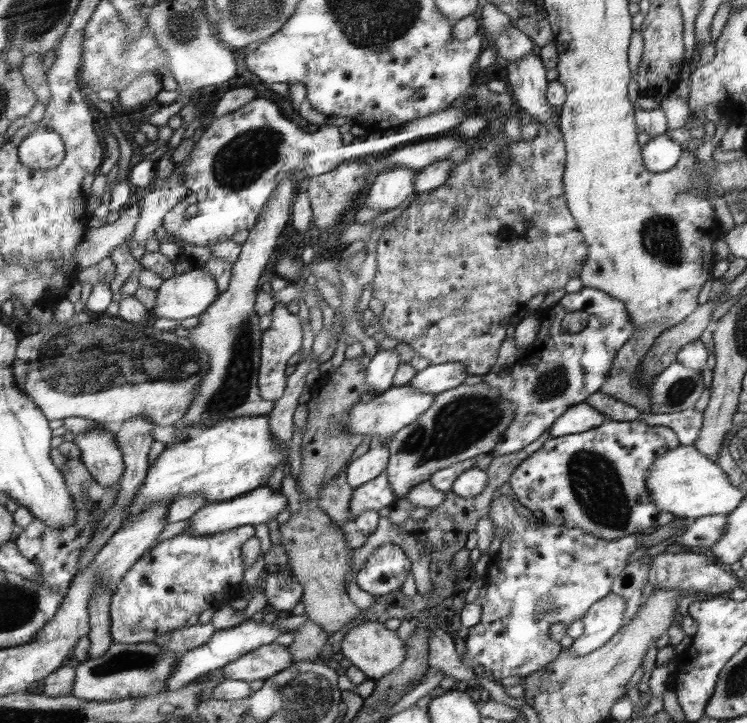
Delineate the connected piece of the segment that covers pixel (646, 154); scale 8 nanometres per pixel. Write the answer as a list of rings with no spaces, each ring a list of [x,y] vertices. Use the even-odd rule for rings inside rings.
[[[670,134],[652,136],[643,148],[643,158],[648,171],[669,172],[679,165],[683,149]]]

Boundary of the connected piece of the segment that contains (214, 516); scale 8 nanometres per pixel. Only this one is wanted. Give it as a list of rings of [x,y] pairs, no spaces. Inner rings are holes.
[[[267,484],[262,485],[258,489],[251,490],[251,493],[232,498],[232,500],[207,503],[206,506],[194,514],[194,517],[190,518],[188,528],[182,534],[190,534],[192,536],[220,534],[239,527],[268,523],[273,518],[277,518],[278,514],[287,505],[288,500],[280,490],[276,491]]]

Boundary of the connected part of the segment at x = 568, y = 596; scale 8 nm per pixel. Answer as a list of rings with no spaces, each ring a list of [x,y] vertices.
[[[501,495],[492,500],[489,512],[494,529],[504,530],[504,538],[485,573],[484,585],[488,588],[485,597],[479,600],[482,607],[480,622],[469,628],[470,632],[465,639],[466,654],[461,656],[461,661],[470,669],[477,665],[483,666],[499,682],[506,676],[530,676],[546,668],[563,653],[559,642],[550,638],[550,627],[558,623],[570,625],[581,620],[597,600],[612,593],[614,579],[626,569],[630,556],[640,549],[640,536],[644,534],[607,540],[573,527],[548,526],[541,520],[540,524],[526,522],[518,514],[510,495]]]

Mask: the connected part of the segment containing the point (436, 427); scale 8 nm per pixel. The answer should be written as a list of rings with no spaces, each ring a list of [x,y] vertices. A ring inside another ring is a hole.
[[[484,381],[474,385],[462,383],[455,389],[446,389],[437,394],[431,408],[418,420],[399,430],[388,445],[390,456],[385,472],[396,499],[406,498],[412,488],[421,482],[429,481],[439,470],[447,469],[460,461],[474,459],[478,454],[491,453],[513,420],[515,420],[514,403],[504,398],[498,387],[486,385]]]

